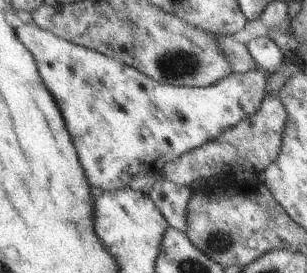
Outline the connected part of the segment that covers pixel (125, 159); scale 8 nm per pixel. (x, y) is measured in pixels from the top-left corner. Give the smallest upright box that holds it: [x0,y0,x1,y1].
[20,22,289,192]

